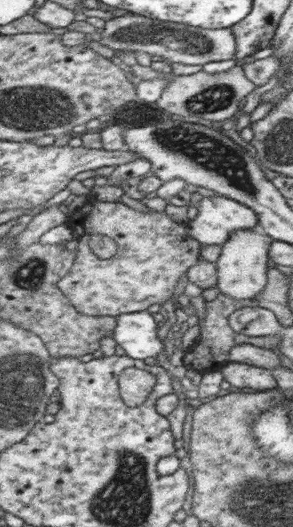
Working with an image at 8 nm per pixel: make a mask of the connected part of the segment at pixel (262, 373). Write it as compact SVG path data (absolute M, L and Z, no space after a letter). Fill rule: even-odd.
M228 361L217 370L222 374L223 380L236 388L253 388L254 390L265 391L276 386L270 371L255 365Z

